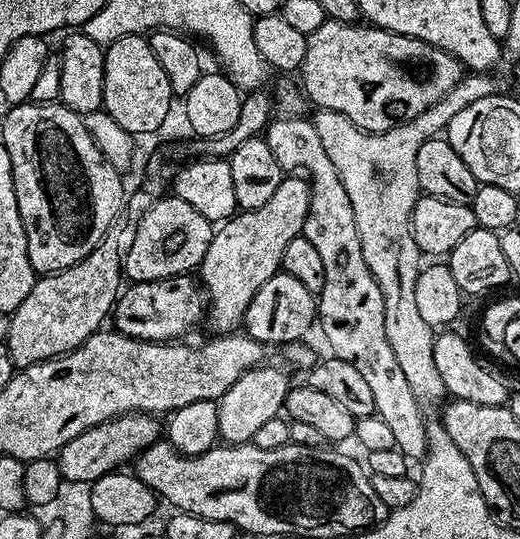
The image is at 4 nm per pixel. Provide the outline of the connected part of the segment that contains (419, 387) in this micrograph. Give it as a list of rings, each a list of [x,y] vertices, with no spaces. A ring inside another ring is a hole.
[[[486,74],[463,75],[462,81],[452,86],[452,90],[448,90],[448,94],[440,98],[440,102],[424,110],[424,114],[420,114],[414,120],[400,123],[394,128],[389,128],[387,132],[363,132],[351,120],[344,118],[344,114],[336,114],[336,110],[327,108],[317,109],[312,116],[316,135],[320,138],[325,152],[328,153],[332,166],[336,166],[336,174],[340,174],[340,182],[344,182],[348,202],[352,202],[352,214],[356,214],[356,230],[362,239],[364,262],[368,270],[372,270],[372,278],[376,278],[376,286],[380,286],[380,294],[384,294],[384,326],[388,334],[388,342],[392,346],[392,354],[396,354],[396,362],[400,362],[400,370],[404,370],[404,378],[408,378],[408,386],[412,386],[420,402],[438,400],[441,396],[445,397],[447,391],[440,378],[440,370],[436,370],[435,329],[428,322],[424,322],[424,318],[420,318],[420,310],[416,307],[416,278],[420,271],[420,263],[418,264],[420,253],[410,229],[412,210],[420,195],[416,178],[416,150],[420,150],[420,146],[424,146],[426,140],[445,133],[448,122],[452,122],[452,118],[460,114],[464,106],[468,106],[473,100],[491,95],[495,88],[490,78]]]

